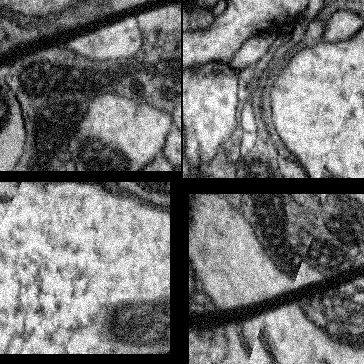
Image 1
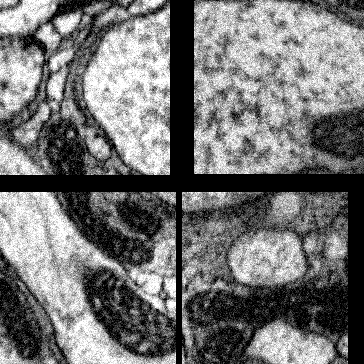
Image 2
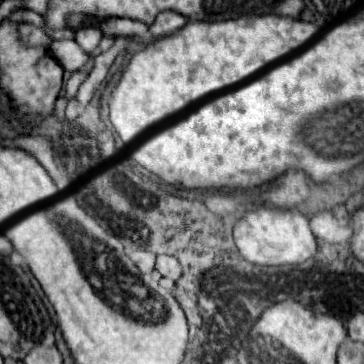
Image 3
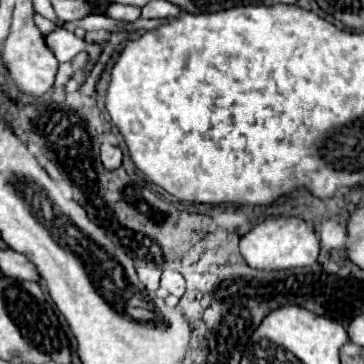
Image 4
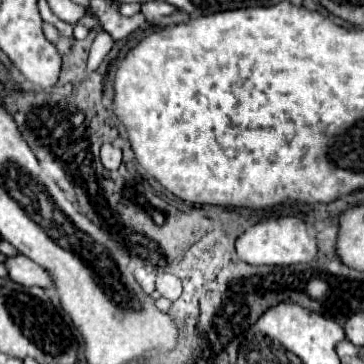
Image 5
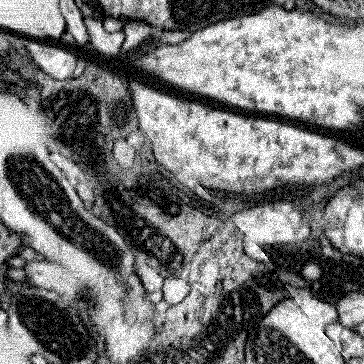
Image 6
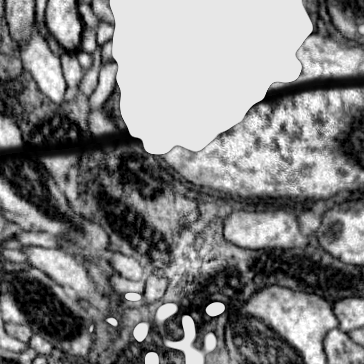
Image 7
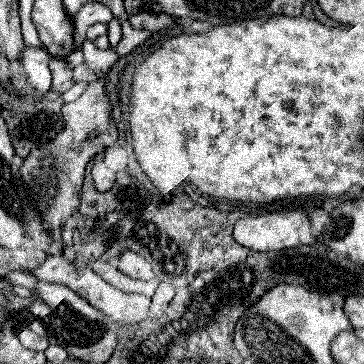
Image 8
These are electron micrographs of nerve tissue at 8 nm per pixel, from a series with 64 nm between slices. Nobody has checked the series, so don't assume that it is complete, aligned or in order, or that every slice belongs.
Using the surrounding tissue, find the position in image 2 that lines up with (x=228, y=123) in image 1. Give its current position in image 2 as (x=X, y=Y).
(x=34, y=96)

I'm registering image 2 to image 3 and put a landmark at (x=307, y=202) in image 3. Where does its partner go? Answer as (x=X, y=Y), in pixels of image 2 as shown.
(x=296, y=221)

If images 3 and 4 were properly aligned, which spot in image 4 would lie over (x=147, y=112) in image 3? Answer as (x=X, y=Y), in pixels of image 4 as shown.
(x=135, y=95)

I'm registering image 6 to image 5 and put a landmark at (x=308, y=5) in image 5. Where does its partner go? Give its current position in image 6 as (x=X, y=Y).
(x=297, y=7)

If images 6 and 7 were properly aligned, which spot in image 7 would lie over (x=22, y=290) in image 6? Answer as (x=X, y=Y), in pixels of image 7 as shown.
(x=6, y=267)

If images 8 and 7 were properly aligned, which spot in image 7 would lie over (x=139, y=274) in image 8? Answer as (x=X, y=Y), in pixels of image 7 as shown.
(x=125, y=271)

